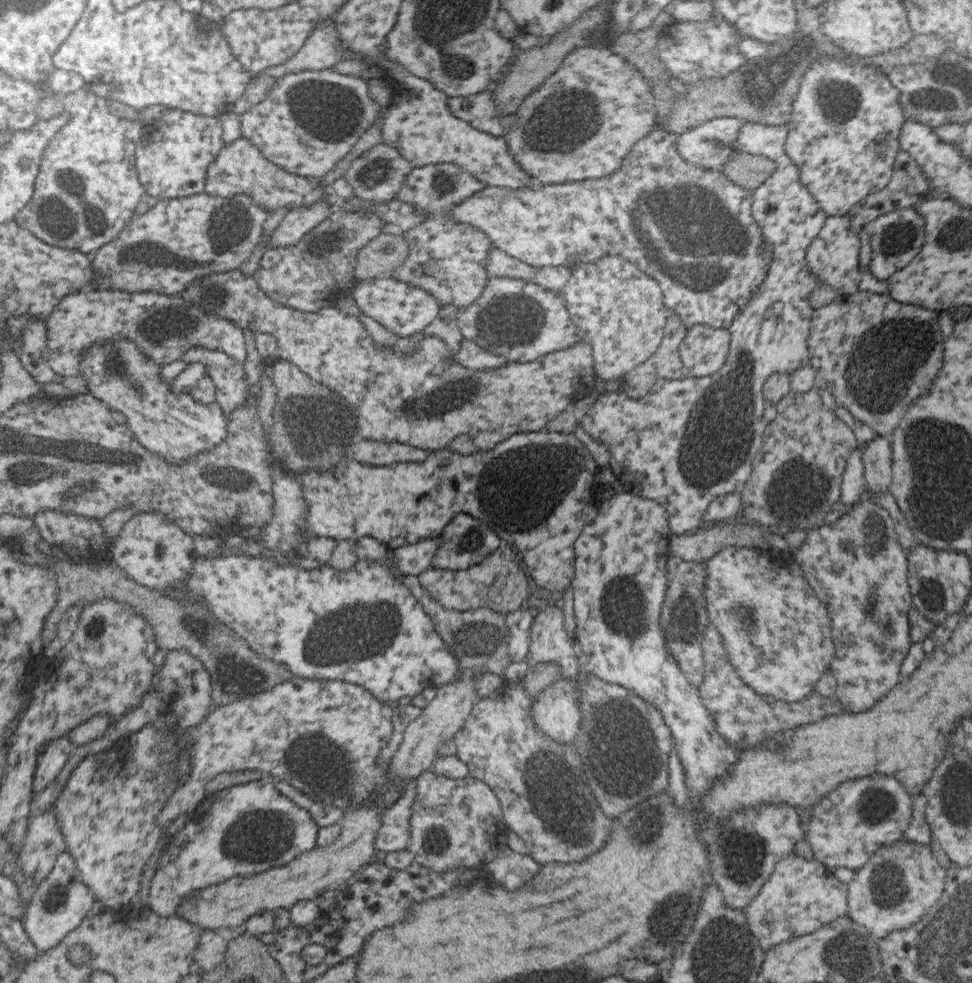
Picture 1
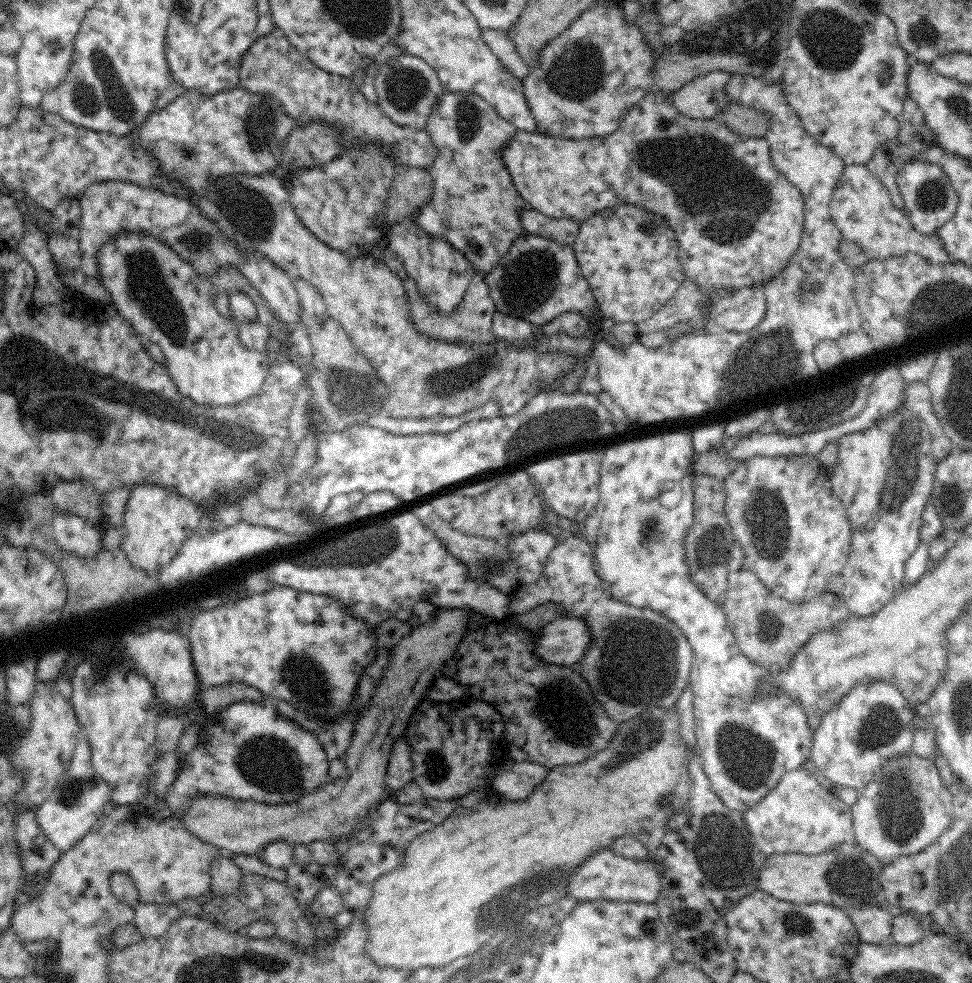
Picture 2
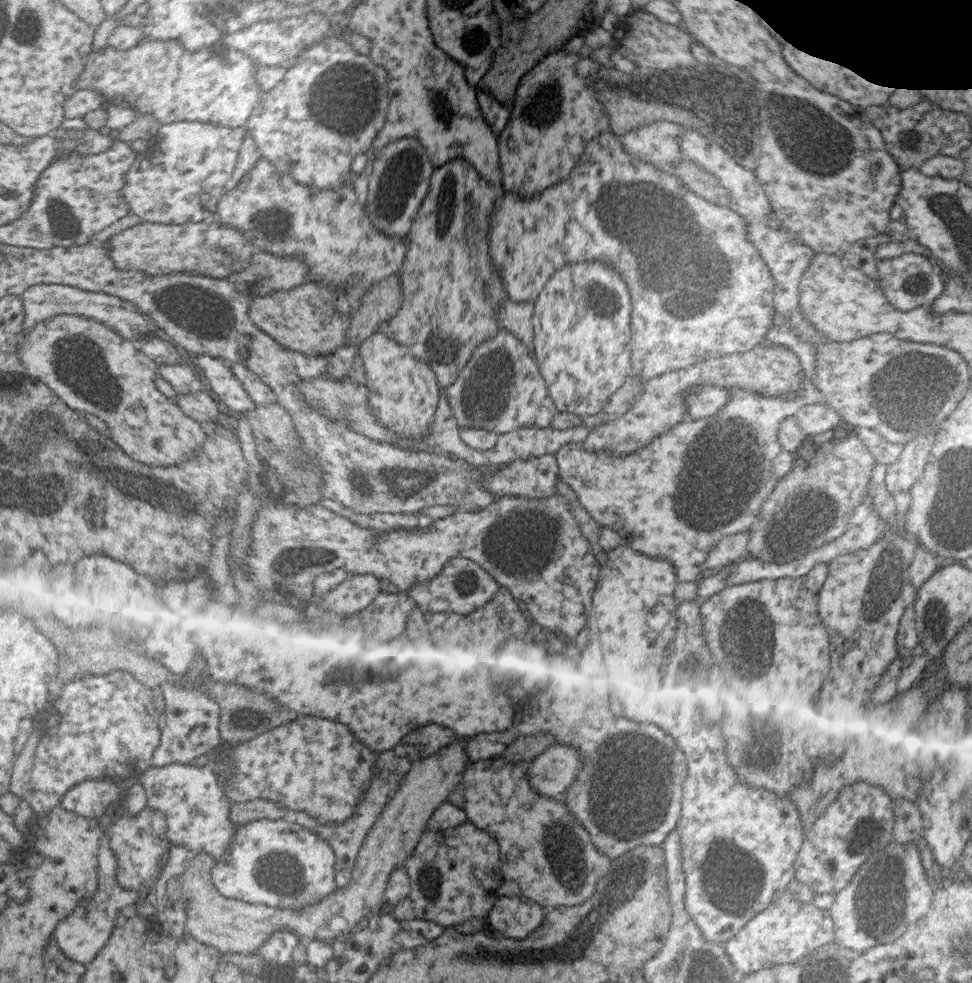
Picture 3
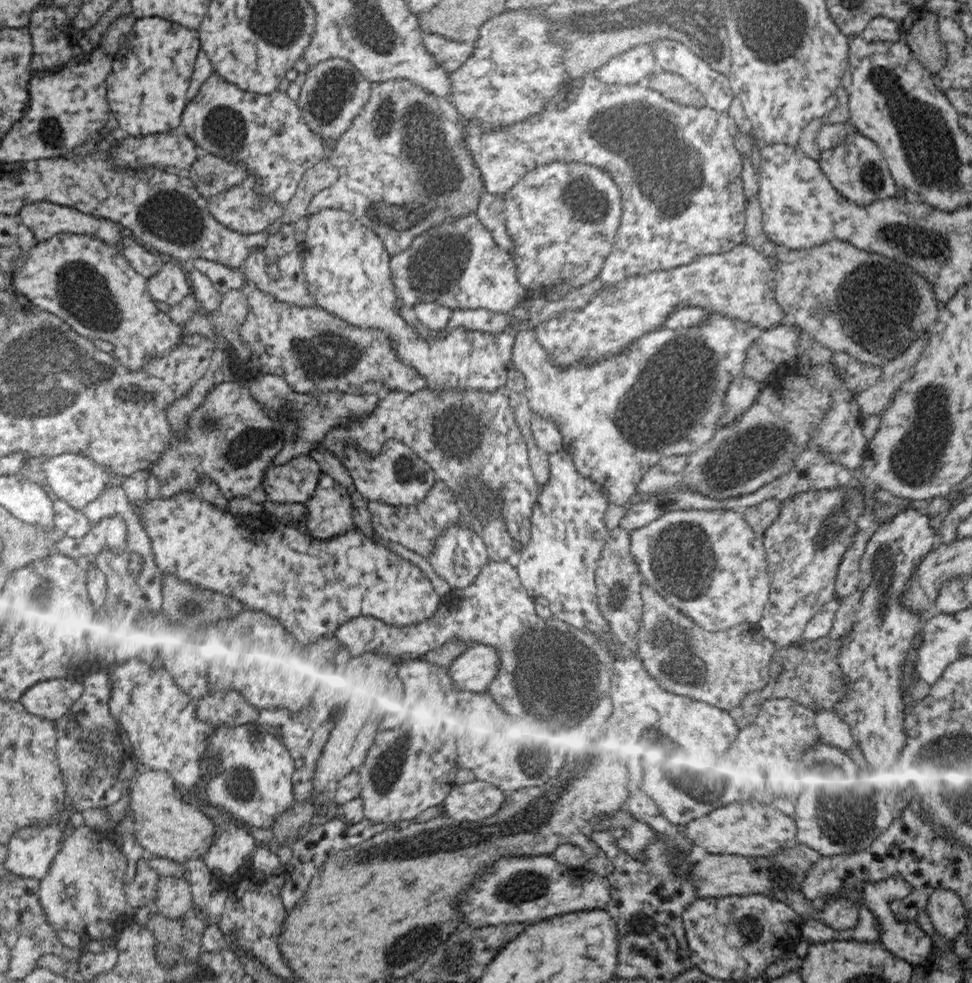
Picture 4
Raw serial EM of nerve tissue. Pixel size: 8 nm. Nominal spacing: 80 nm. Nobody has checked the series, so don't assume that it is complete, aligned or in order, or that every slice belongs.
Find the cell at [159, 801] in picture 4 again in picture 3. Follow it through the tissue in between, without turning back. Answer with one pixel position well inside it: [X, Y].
[233, 927]

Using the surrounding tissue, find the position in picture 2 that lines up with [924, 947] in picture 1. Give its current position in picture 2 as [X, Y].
[934, 883]

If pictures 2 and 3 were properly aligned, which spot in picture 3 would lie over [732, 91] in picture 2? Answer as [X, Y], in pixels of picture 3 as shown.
[697, 151]

